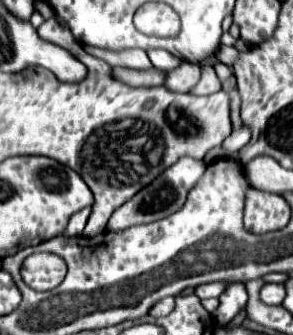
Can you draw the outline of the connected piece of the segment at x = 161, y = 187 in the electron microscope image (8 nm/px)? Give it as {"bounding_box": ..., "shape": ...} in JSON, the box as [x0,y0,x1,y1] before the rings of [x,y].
{"bounding_box":[107,156,207,230],"shape":[[[183,156],[183,160],[177,160],[171,168],[167,168],[167,172],[163,172],[163,176],[157,176],[147,188],[139,190],[137,196],[133,196],[127,204],[123,204],[119,210],[115,210],[109,224],[107,224],[107,230],[123,230],[123,228],[129,228],[129,226],[149,224],[149,222],[155,222],[159,218],[171,216],[173,212],[177,212],[185,204],[189,190],[203,176],[205,168],[207,168],[207,164],[203,160]]]}

